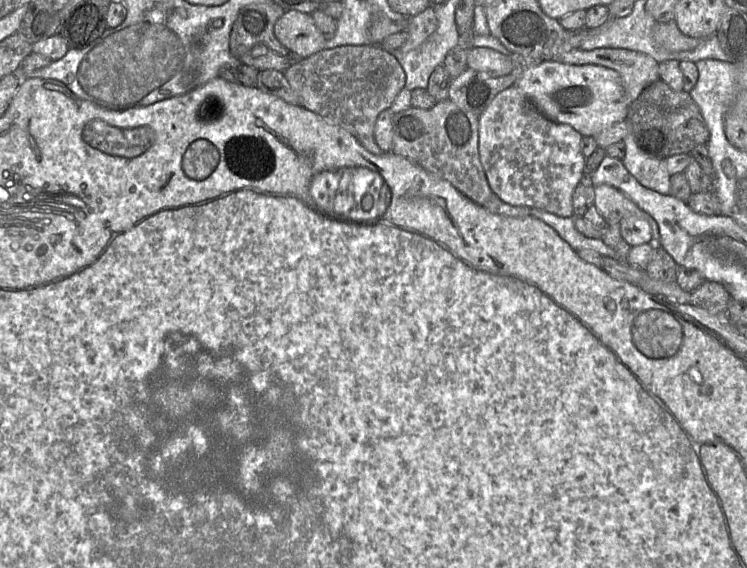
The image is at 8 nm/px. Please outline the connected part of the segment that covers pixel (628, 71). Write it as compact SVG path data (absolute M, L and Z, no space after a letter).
M573 48L568 52L556 55L548 61L572 65L599 65L615 70L621 76L628 105L631 105L648 85L660 79L659 63L656 60L646 54L621 48L599 48L590 51Z

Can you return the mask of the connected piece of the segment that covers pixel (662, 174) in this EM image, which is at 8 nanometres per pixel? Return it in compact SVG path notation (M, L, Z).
M630 132L623 139L626 154L623 164L626 169L644 187L661 194L670 194L670 177L665 165L665 159L648 156L636 144L633 133Z

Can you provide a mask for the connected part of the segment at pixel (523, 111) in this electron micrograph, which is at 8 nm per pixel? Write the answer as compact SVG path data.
M516 85L498 93L479 118L479 156L482 167L485 171L486 178L492 191L497 194L503 201L513 206L527 206L537 208L560 217L574 217L572 196L575 188L585 179L586 158L581 152L581 141L583 135L567 124L561 124L549 119L541 113L520 91Z

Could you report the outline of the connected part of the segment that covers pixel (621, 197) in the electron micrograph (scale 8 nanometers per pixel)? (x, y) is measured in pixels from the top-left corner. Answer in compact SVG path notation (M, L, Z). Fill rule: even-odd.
M601 184L594 186L594 193L594 204L608 224L620 224L621 220L628 217L643 218L651 226L653 243L655 246L659 246L659 227L650 214L640 209L621 191L610 185Z

